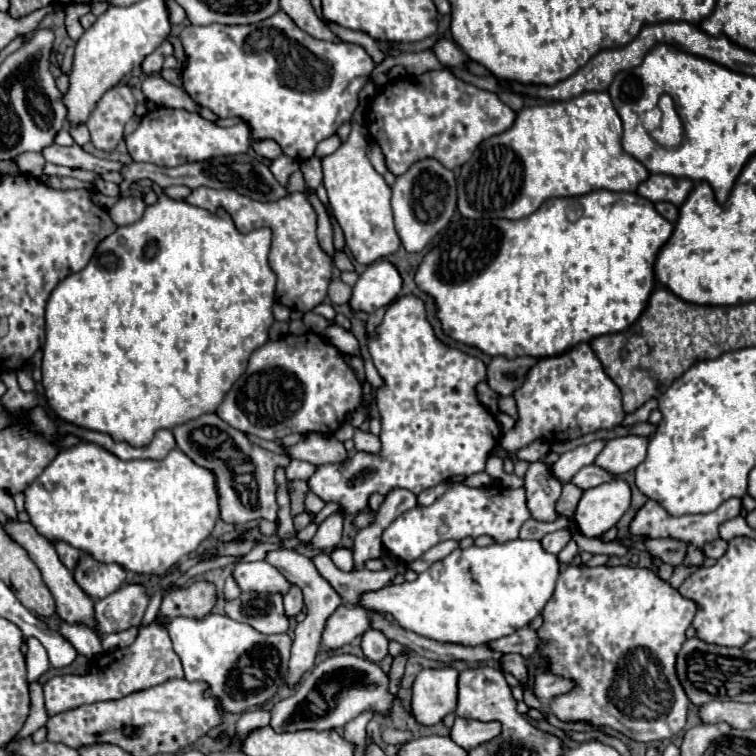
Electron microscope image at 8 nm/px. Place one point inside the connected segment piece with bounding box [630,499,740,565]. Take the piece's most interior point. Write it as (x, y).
(652, 521)

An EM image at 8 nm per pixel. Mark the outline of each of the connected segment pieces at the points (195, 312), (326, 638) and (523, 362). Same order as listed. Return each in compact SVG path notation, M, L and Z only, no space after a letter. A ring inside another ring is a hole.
M153 183L152 189L158 199L154 205L146 205L142 219L136 221L134 225L118 227L114 233L102 239L88 265L78 273L68 275L54 287L46 305L46 341L42 347L44 351L42 385L44 385L46 401L50 409L56 413L56 417L84 429L108 433L114 441L126 441L132 447L148 445L158 429L172 429L186 421L198 419L204 413L214 413L222 403L226 391L246 371L252 351L268 341L268 329L274 323L272 305L274 305L276 275L268 265L268 251L272 239L270 229L262 227L244 235L236 229L234 221L224 209L220 209L218 213L210 213L182 199L170 199L164 193L164 189L156 183Z
M340 605L326 621L320 639L320 651L330 653L340 649L342 645L350 643L354 637L362 635L368 627L370 627L370 619L362 607Z
M494 357L488 363L488 385L500 395L512 395L536 363L536 357Z

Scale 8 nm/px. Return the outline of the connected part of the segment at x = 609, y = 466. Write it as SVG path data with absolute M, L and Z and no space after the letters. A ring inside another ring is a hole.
M626 435L606 443L606 447L598 453L594 465L608 471L612 477L622 475L630 469L636 469L646 457L648 437Z

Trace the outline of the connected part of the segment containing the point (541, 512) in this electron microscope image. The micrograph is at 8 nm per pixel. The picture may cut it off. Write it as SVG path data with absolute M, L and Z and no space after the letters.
M544 459L528 465L528 471L524 475L524 489L526 505L534 519L538 521L558 519L554 505L562 493L562 483L550 473L550 465Z

